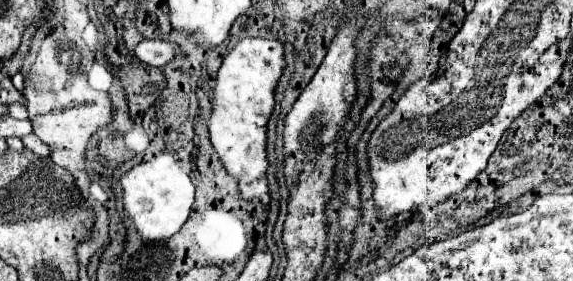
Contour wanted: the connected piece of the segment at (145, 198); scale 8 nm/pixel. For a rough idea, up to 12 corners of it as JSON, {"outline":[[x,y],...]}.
{"outline":[[163,153],[121,175],[143,241],[185,225],[195,187]]}

